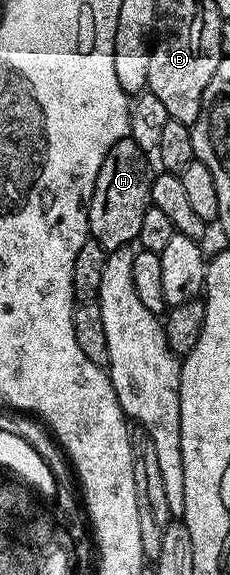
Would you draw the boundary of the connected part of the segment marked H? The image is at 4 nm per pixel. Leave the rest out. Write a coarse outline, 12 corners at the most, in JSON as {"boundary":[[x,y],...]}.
{"boundary":[[130,136],[105,156],[87,208],[90,237],[131,246],[153,169]]}

